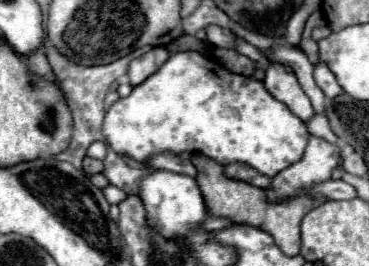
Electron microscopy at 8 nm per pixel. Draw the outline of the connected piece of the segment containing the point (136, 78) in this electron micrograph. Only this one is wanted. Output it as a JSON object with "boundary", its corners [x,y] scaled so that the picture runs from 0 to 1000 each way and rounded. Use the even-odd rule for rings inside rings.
{"boundary":[[[434,173],[434,180],[412,180],[390,211],[358,226],[352,248],[347,248],[347,301],[352,301],[352,316],[358,323],[385,316],[407,278],[417,278],[455,226],[455,211],[461,211],[461,195]]]}

